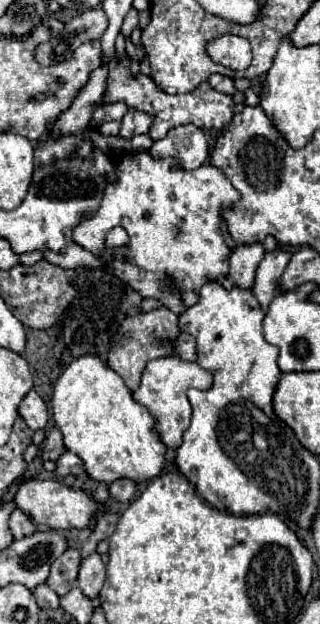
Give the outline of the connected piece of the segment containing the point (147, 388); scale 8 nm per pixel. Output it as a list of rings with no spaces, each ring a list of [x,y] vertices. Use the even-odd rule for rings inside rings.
[[[163,357],[163,359],[153,359],[151,363],[147,363],[145,371],[143,371],[143,379],[141,379],[141,387],[133,393],[133,399],[141,405],[145,405],[157,419],[155,429],[161,435],[161,441],[171,447],[177,449],[183,443],[183,431],[189,427],[189,419],[191,419],[191,403],[187,399],[187,389],[195,387],[195,389],[209,389],[213,383],[213,377],[209,371],[201,369],[197,363],[191,361],[183,361],[179,357]]]

